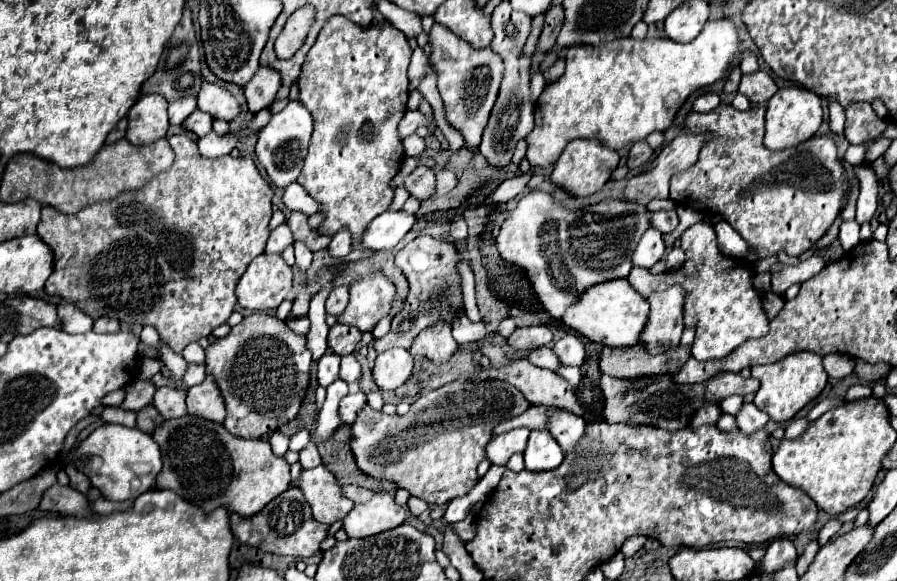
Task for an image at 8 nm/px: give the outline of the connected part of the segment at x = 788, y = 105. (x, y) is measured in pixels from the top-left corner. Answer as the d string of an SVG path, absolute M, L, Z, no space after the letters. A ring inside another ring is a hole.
M786 86L780 88L766 104L766 136L764 136L764 146L768 150L786 150L792 146L798 146L806 140L810 140L824 118L822 110L822 100L810 90L802 90L798 86Z

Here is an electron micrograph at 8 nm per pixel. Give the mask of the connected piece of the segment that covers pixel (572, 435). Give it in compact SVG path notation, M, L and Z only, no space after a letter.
M548 408L546 416L548 416L548 424L550 424L552 436L558 440L558 444L562 446L564 452L570 452L574 448L574 444L584 434L584 428L586 428L584 418L572 414L572 412L560 410L560 408L556 408L556 410Z

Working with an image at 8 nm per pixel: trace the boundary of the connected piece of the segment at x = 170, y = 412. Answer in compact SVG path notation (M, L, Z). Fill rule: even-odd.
M162 386L162 388L156 390L152 404L158 408L158 412L164 418L180 418L180 416L186 414L184 398L186 398L186 390Z

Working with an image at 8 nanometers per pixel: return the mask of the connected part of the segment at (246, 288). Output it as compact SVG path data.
M280 254L256 256L236 286L238 304L248 312L274 310L292 288L292 268Z

